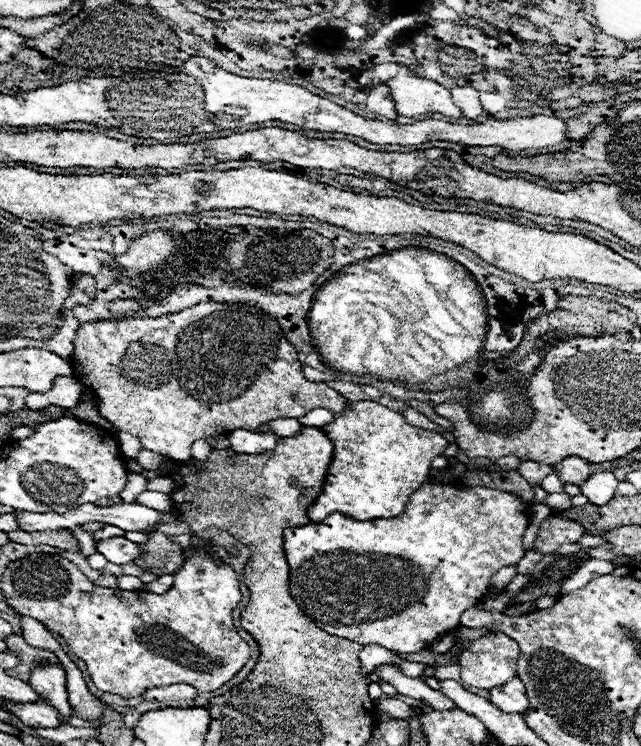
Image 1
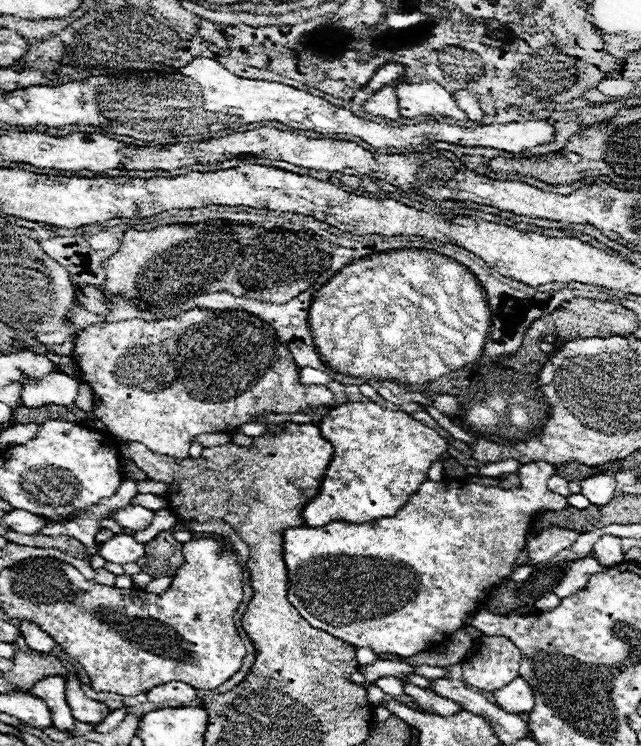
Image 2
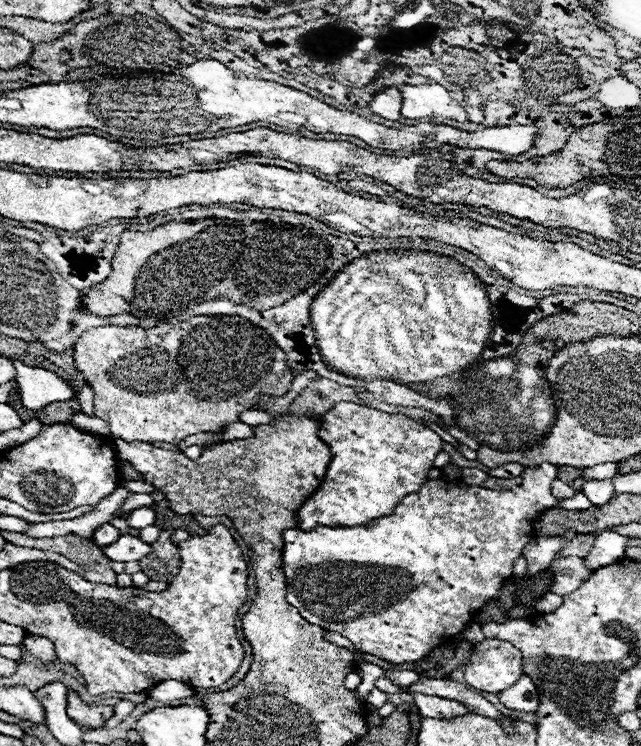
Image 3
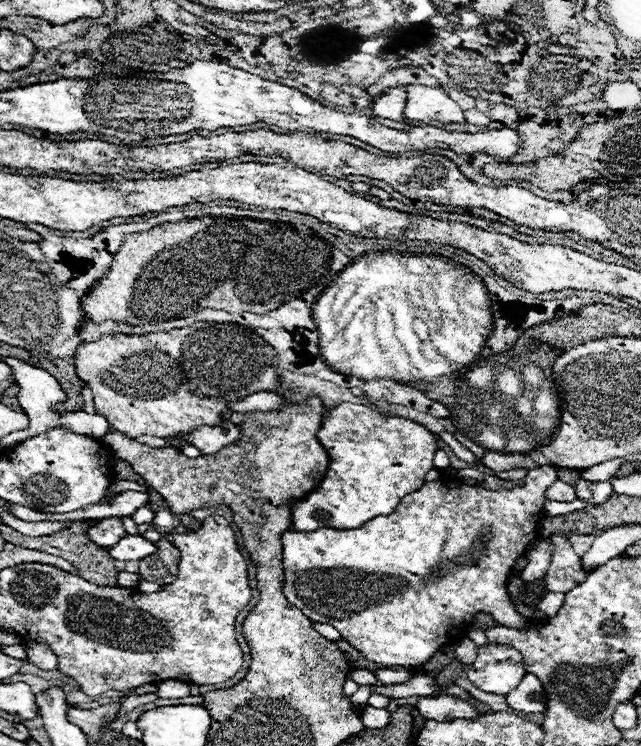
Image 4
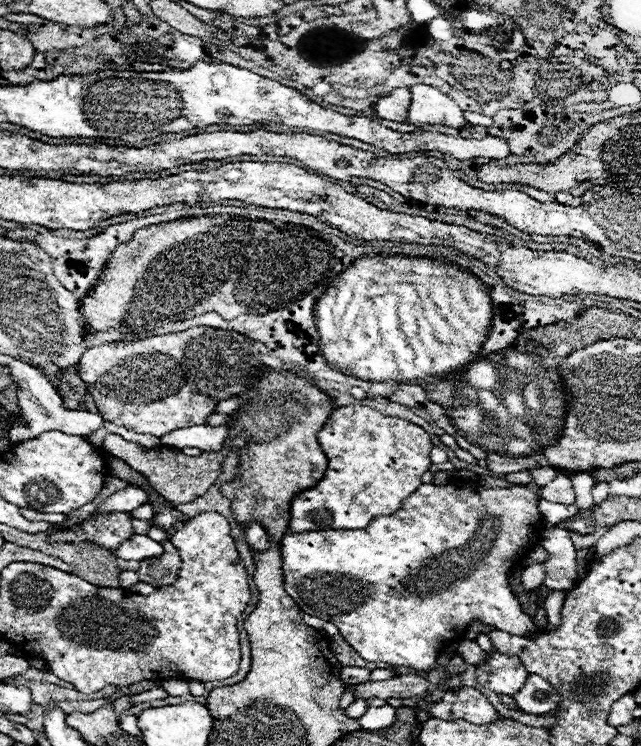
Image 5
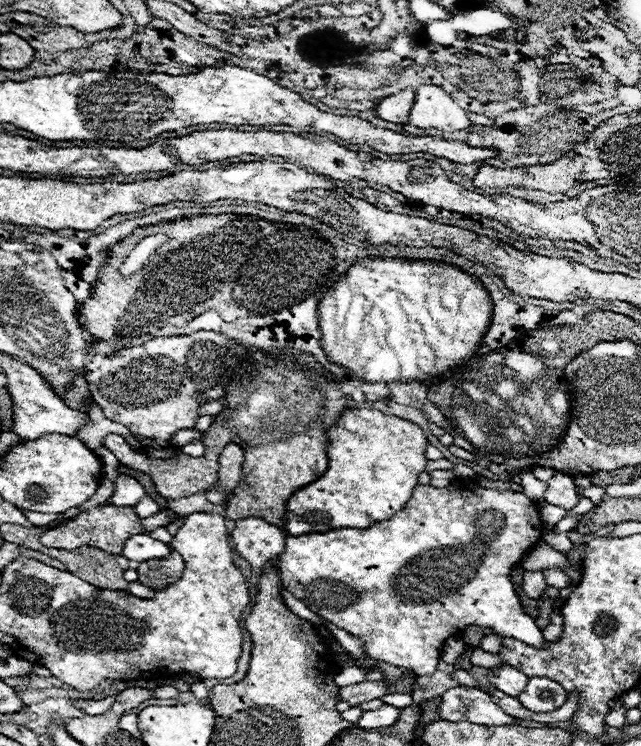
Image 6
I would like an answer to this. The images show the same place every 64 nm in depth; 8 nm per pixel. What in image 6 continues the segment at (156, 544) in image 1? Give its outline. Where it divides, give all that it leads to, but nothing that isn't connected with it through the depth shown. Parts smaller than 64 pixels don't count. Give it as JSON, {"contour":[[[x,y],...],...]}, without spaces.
{"contour":[[[170,550],[166,558],[146,560],[138,566],[138,582],[152,588],[162,590],[180,580],[184,570],[184,560],[176,550]]]}

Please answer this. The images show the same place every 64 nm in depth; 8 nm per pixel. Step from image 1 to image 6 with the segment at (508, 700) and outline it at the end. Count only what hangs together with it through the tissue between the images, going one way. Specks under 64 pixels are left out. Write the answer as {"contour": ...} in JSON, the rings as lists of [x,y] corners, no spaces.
{"contour":[[[530,678],[526,684],[526,690],[518,696],[518,702],[532,710],[532,712],[552,712],[558,710],[568,700],[566,692],[558,682],[552,682],[548,678]]]}

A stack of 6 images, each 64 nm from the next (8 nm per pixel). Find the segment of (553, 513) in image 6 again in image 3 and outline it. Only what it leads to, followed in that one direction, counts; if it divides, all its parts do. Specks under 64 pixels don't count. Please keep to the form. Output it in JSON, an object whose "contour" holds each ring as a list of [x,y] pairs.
{"contour":[[[576,492],[572,498],[560,502],[560,508],[564,508],[564,510],[586,510],[590,506],[592,506],[592,503],[582,492]]]}

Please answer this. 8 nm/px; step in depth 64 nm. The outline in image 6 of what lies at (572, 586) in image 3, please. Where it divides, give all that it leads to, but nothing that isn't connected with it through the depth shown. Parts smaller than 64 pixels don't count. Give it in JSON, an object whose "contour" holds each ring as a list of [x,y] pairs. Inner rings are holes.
{"contour":[[[550,530],[550,532],[542,534],[542,542],[550,544],[554,550],[558,550],[562,554],[572,552],[572,542],[570,542],[570,538],[568,538],[566,532],[554,532],[554,530]],[[546,568],[544,574],[546,574],[546,584],[552,588],[560,590],[560,588],[568,588],[572,584],[570,576],[562,568]]]}

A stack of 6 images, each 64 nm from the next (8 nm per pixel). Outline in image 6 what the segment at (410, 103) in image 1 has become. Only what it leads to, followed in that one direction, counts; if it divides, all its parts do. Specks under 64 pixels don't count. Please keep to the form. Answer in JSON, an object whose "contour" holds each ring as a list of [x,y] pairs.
{"contour":[[[420,86],[416,88],[416,98],[410,110],[408,124],[418,128],[438,128],[438,130],[462,130],[470,126],[466,110],[462,110],[442,88]]]}

